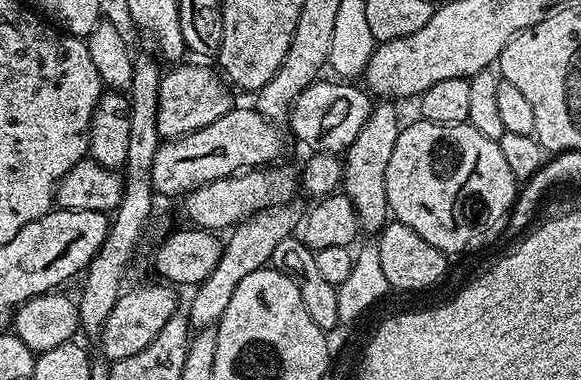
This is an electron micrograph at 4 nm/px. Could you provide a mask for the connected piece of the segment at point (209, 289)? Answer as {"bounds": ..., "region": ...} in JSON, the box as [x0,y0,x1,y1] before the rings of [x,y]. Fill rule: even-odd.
{"bounds":[188,204,300,331],"region":[[[279,204],[270,206],[261,214],[245,218],[229,231],[225,239],[222,255],[205,278],[193,291],[194,299],[190,302],[188,321],[195,331],[215,327],[224,316],[224,308],[228,308],[228,300],[232,300],[232,292],[236,292],[236,284],[244,280],[244,276],[252,276],[252,272],[263,269],[269,263],[272,251],[280,240],[291,237],[300,226],[300,210],[294,204]]]}

